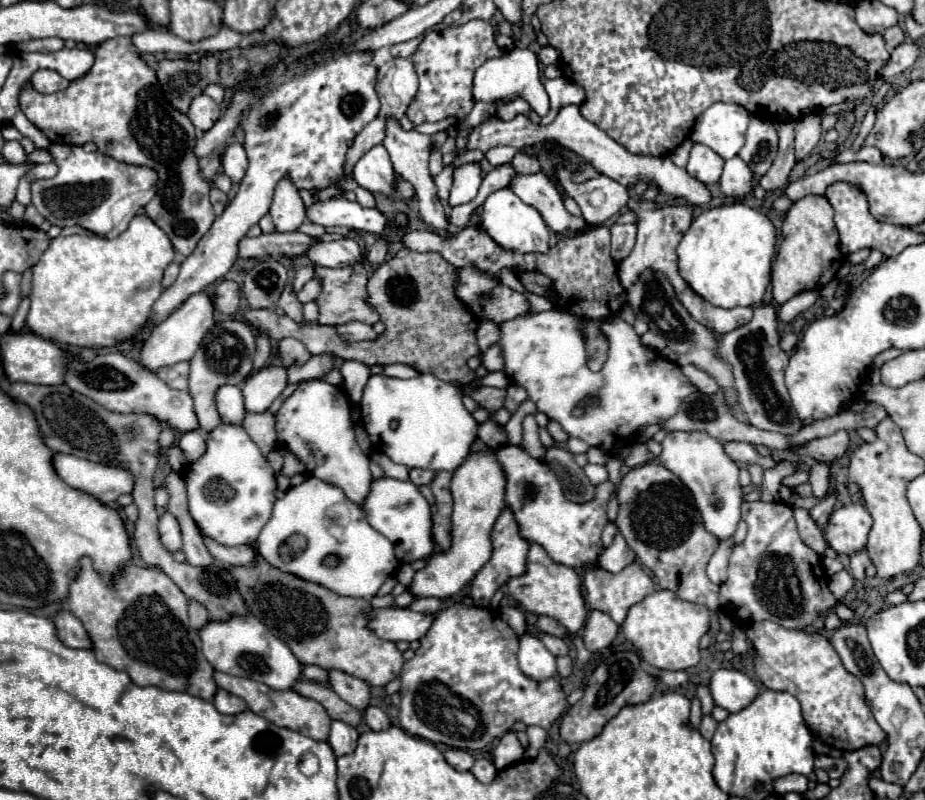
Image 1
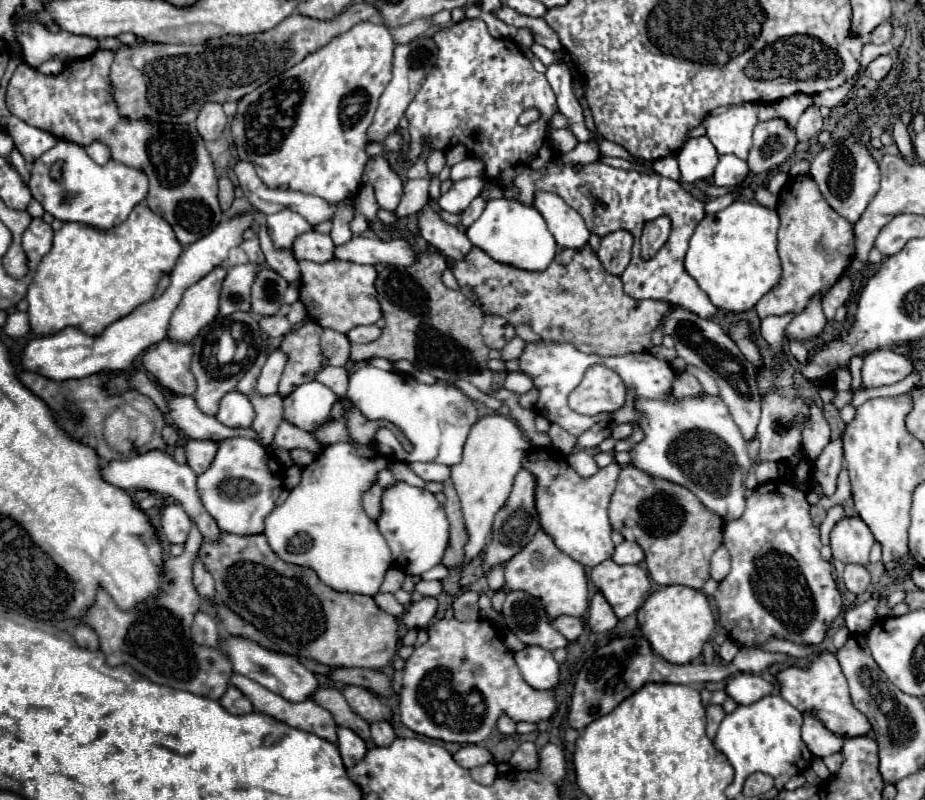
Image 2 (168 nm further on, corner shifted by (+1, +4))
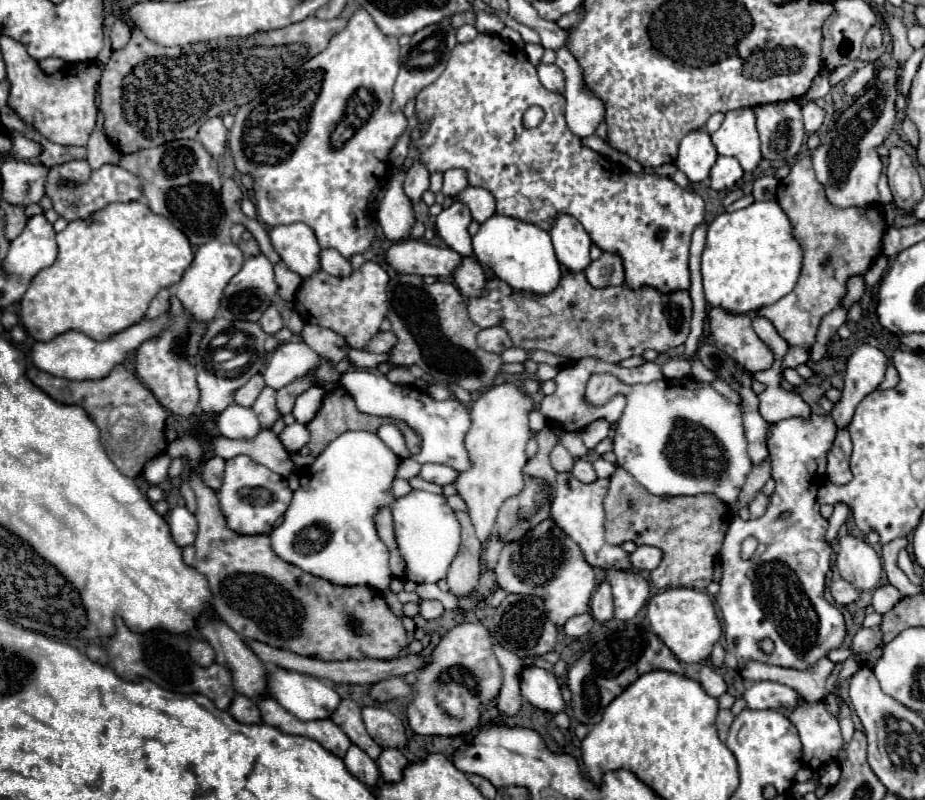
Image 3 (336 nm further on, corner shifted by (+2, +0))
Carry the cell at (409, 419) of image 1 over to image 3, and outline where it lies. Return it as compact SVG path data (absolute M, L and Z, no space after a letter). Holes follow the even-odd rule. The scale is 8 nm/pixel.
M365 370L345 372L341 376L341 384L355 398L357 408L361 412L367 412L367 414L373 414L373 416L389 416L389 418L405 420L423 438L423 446L421 446L421 452L417 456L409 454L405 440L389 440L391 450L399 458L415 458L421 464L437 462L437 464L451 466L459 472L469 470L469 454L467 454L467 448L465 448L465 434L471 426L471 418L469 418L469 410L461 402L457 402L455 398L439 402L439 400L433 400L427 392L421 392L415 386L399 386L399 384L389 382L385 376L377 376L373 372L365 372ZM441 424L443 424L443 432L437 434L437 428Z

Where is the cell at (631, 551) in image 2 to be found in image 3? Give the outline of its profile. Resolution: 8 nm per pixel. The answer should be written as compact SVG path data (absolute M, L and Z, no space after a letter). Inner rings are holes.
M639 546L631 554L631 564L633 568L639 568L639 570L653 570L657 568L657 564L661 564L661 556L663 552L655 546Z

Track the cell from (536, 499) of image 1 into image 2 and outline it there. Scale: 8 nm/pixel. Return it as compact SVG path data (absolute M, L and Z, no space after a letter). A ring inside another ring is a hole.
M534 448L522 460L522 468L534 478L534 500L540 528L554 540L554 544L568 554L572 560L594 568L614 554L614 544L610 540L612 526L608 522L608 504L614 494L620 466L616 462L600 468L590 478L580 478L564 456L552 448Z

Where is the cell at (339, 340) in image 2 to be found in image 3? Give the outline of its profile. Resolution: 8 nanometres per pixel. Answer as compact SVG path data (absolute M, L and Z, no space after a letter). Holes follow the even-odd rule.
M351 350L349 352L349 358L351 362L357 366L357 368L377 368L379 364L383 362L389 362L389 356L387 354L373 354L373 352L365 352L365 350Z

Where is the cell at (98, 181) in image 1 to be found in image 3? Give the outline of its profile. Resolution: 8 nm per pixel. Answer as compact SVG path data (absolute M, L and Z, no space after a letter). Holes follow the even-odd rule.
M73 160L61 166L53 166L47 178L47 196L53 200L53 208L59 212L59 216L67 220L79 220L89 218L91 212L97 212L113 202L133 202L141 198L141 182L135 174L127 172L121 166L101 166L99 170L91 170L85 160ZM63 180L71 180L77 186L69 188L63 184Z

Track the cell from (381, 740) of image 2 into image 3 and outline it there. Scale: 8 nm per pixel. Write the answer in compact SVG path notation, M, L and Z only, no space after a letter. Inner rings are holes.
M385 748L377 760L377 766L381 770L383 780L389 784L395 784L403 778L403 770L409 766L409 760L399 750Z

